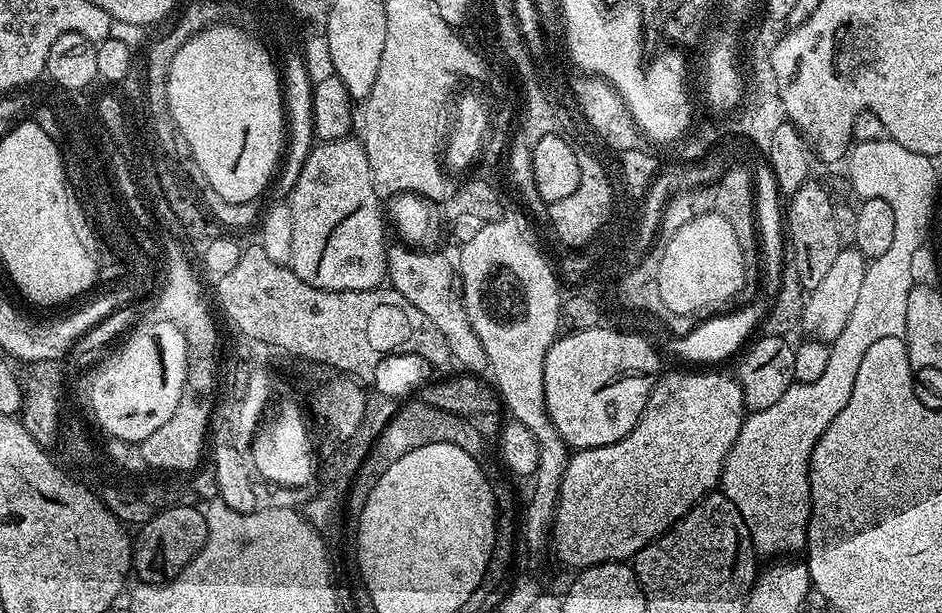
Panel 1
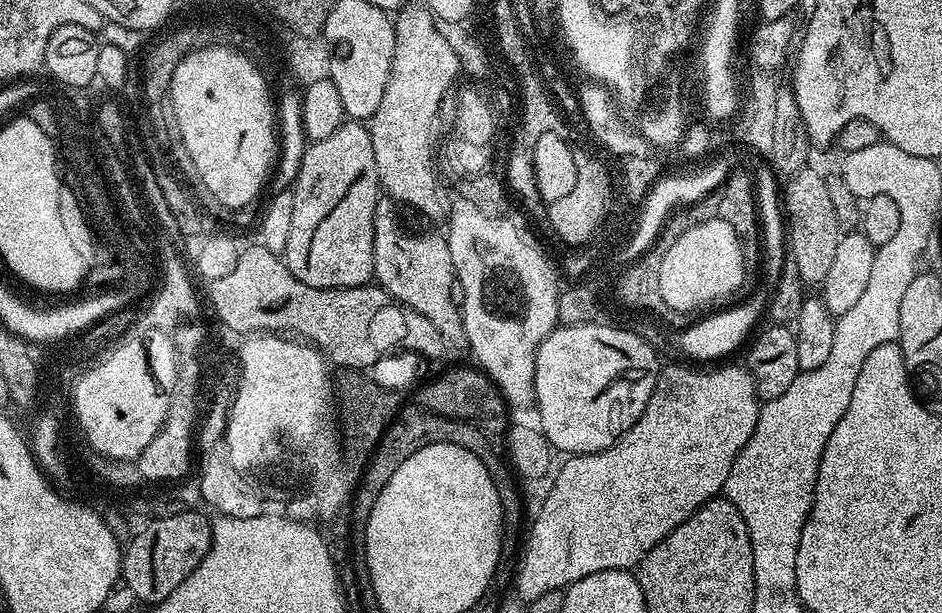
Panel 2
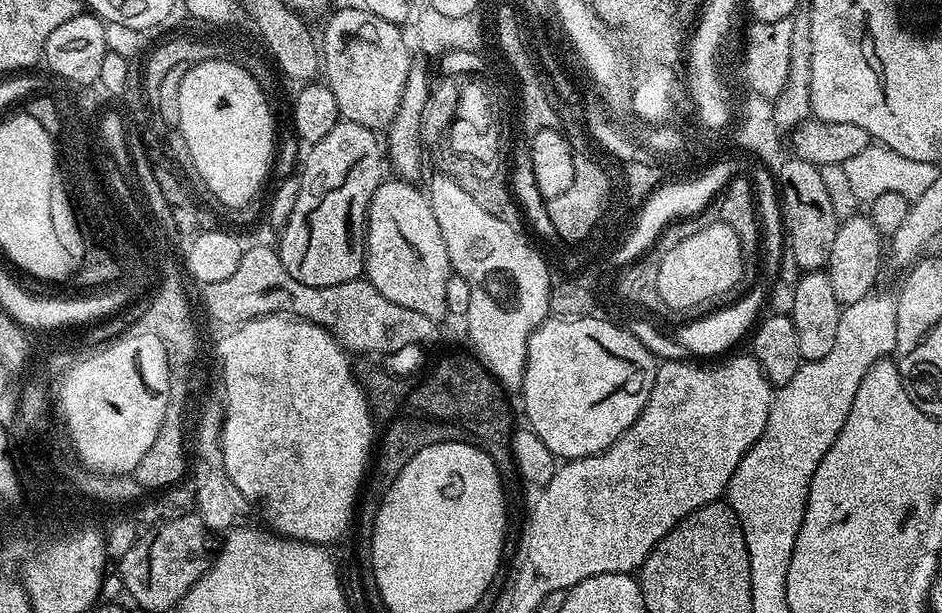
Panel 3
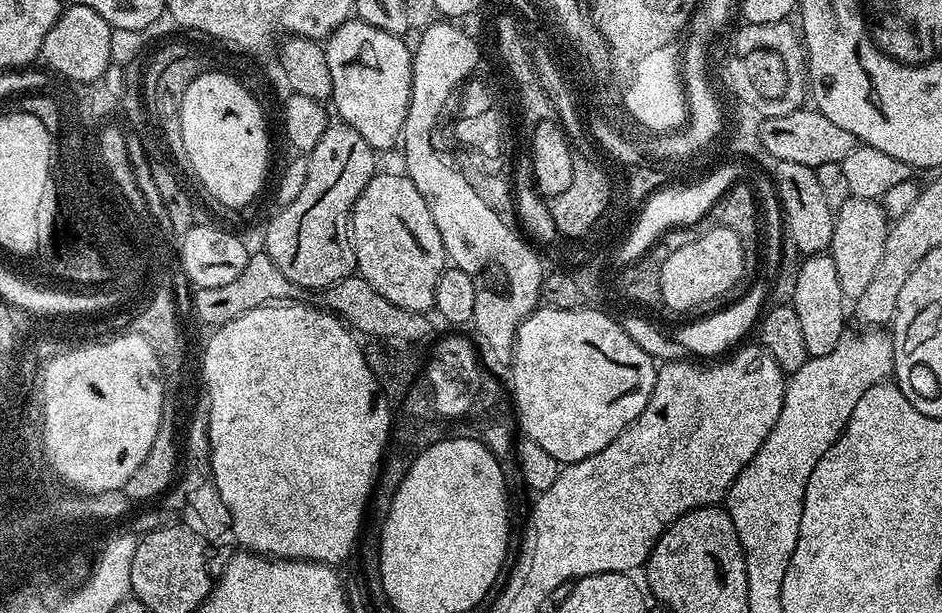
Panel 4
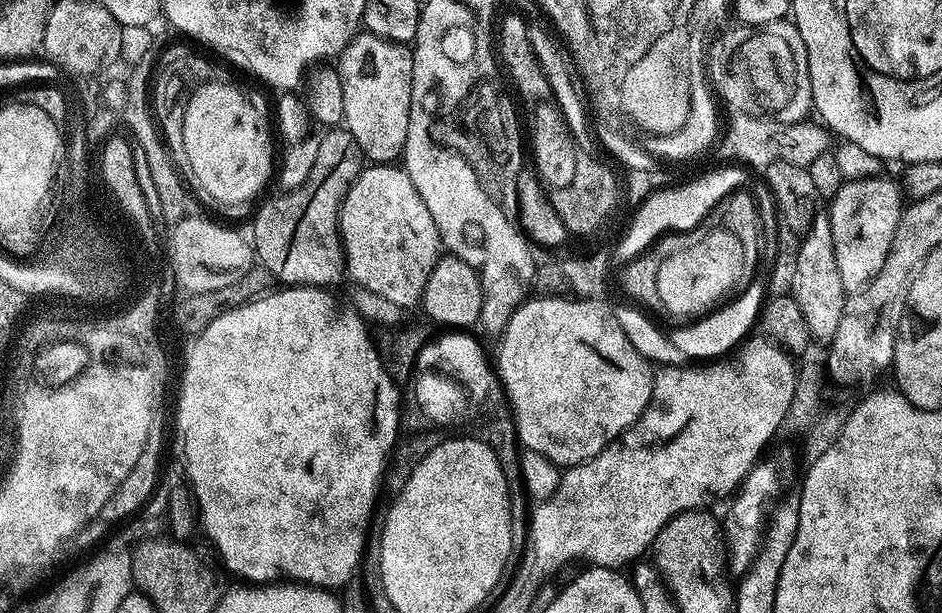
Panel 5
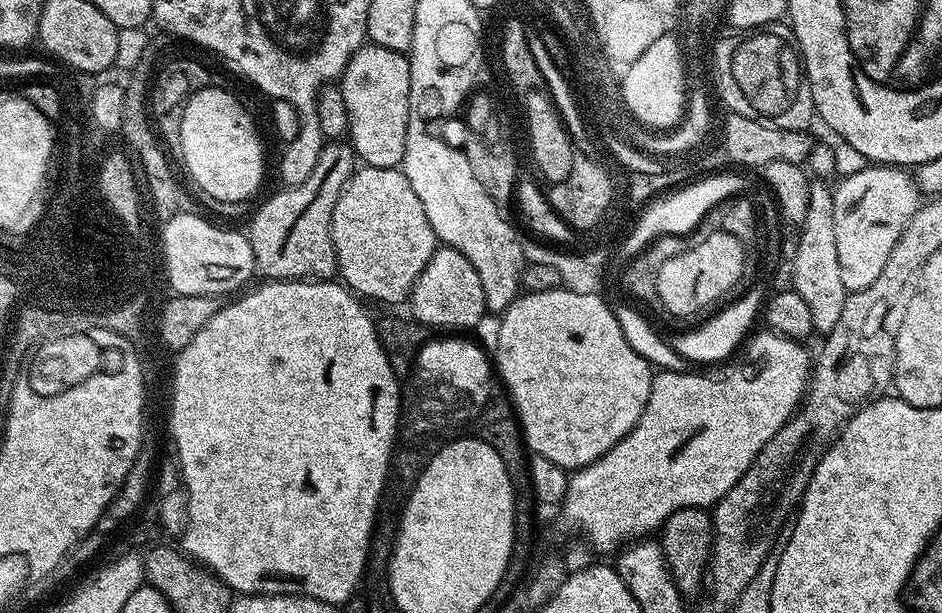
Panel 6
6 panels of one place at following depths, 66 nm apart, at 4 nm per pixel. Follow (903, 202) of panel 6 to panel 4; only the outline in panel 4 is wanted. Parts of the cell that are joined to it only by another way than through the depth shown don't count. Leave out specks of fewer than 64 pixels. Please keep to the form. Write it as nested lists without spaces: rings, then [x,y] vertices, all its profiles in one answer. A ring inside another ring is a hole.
[[[854,195],[842,207],[835,209],[834,219],[836,225],[832,231],[830,255],[838,270],[838,286],[842,286],[842,294],[854,302],[862,290],[870,286],[874,270],[878,270],[878,262],[882,262],[882,246],[886,246],[890,221],[876,200]]]

